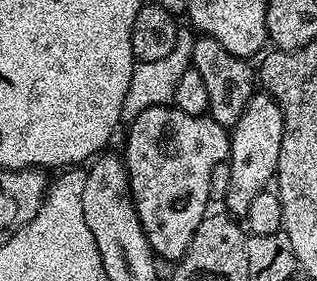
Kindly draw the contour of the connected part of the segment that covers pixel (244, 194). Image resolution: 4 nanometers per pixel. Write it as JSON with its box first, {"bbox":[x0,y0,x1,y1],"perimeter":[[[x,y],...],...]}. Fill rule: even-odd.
{"bbox":[223,92,283,216],"perimeter":[[[267,92],[253,93],[238,124],[230,128],[230,188],[223,201],[227,213],[243,216],[249,211],[254,196],[258,196],[260,190],[269,189],[270,183],[276,177],[278,152],[282,152],[283,131],[282,112],[276,101]]]}

